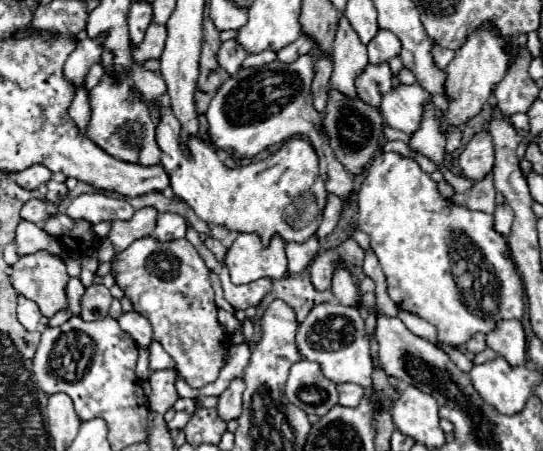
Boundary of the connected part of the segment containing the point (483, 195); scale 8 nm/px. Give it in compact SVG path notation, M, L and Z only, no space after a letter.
M489 172L483 180L475 182L471 190L463 194L453 194L451 202L457 206L469 208L469 210L481 210L481 212L493 212L495 210L495 186L493 186L493 172Z

